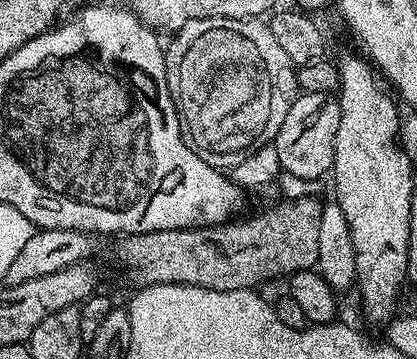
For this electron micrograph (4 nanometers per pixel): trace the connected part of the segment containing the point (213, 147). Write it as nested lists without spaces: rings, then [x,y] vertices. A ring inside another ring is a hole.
[[[201,18],[186,24],[172,40],[175,41],[165,48],[167,81],[183,138],[193,154],[214,168],[230,170],[249,154],[268,147],[281,130],[281,122],[285,122],[285,114],[289,114],[300,91],[296,65],[286,56],[285,50],[281,50],[270,27],[262,19]]]

